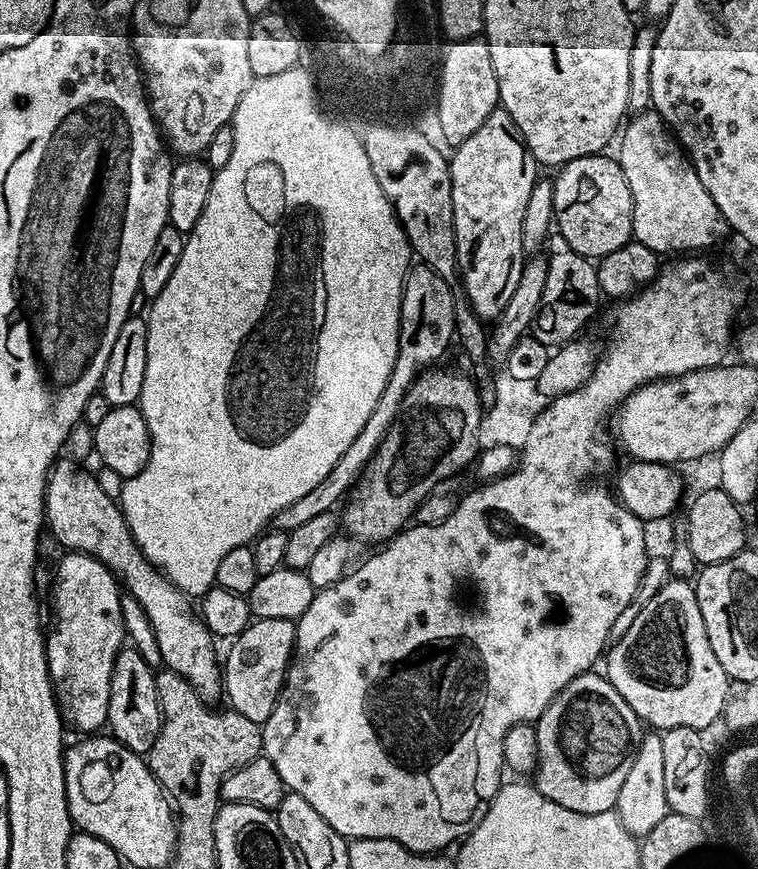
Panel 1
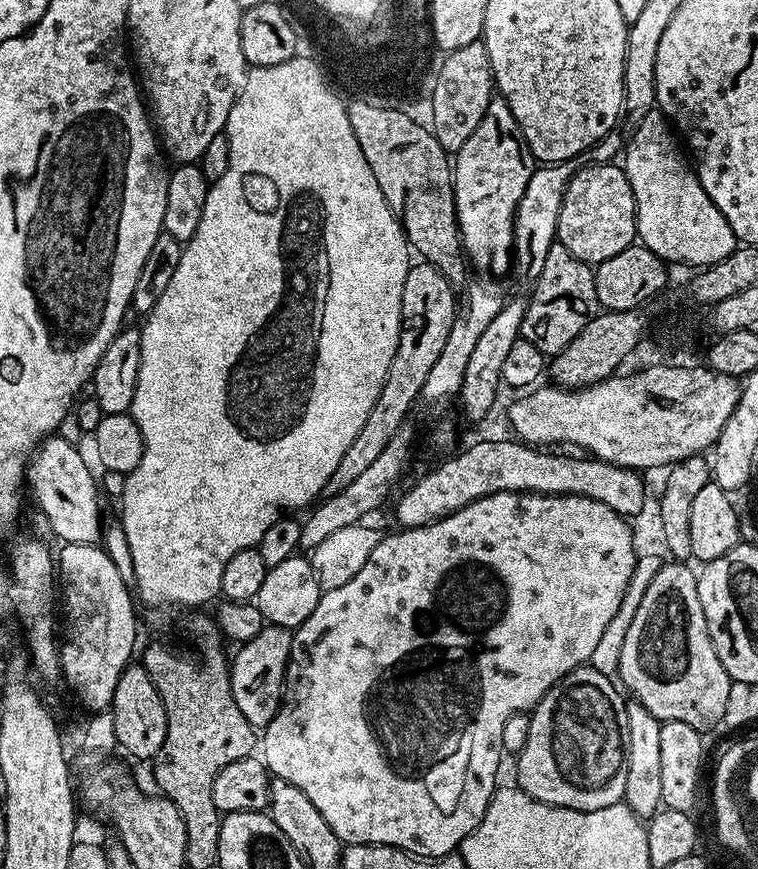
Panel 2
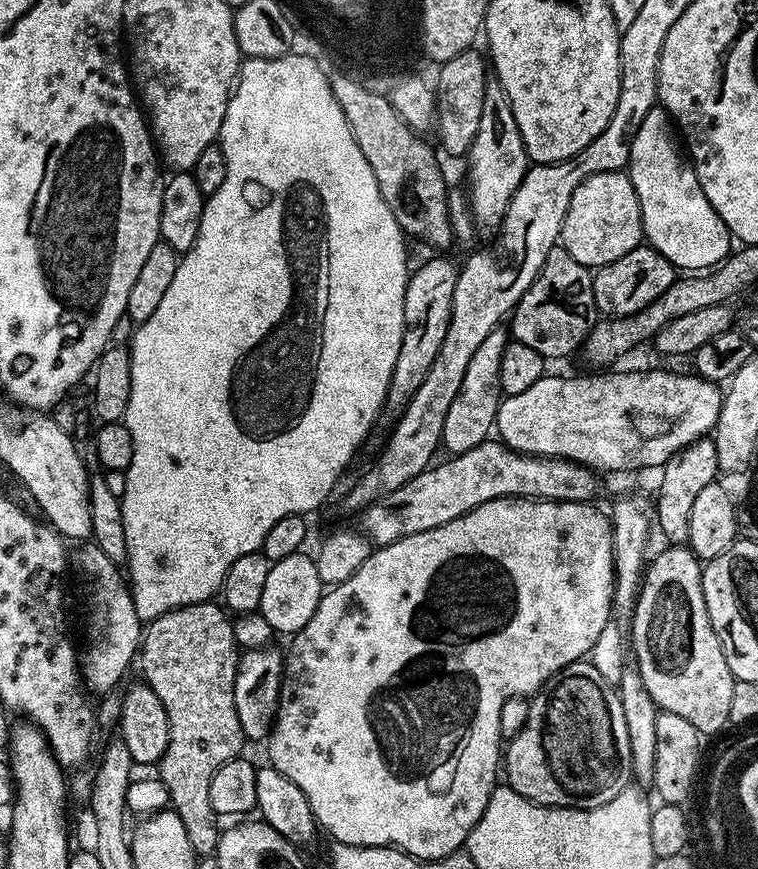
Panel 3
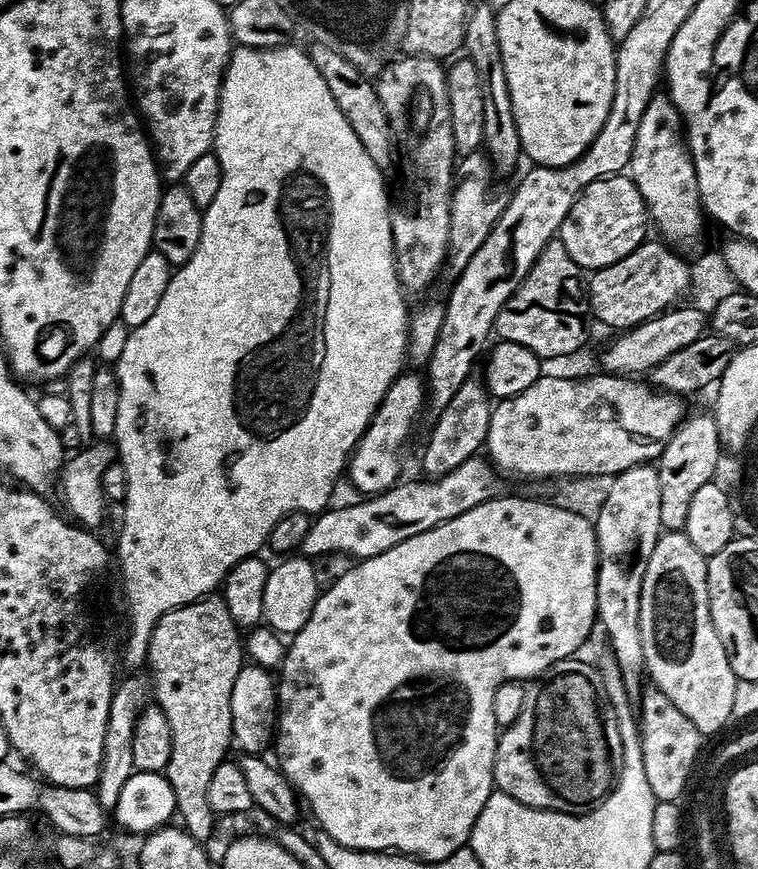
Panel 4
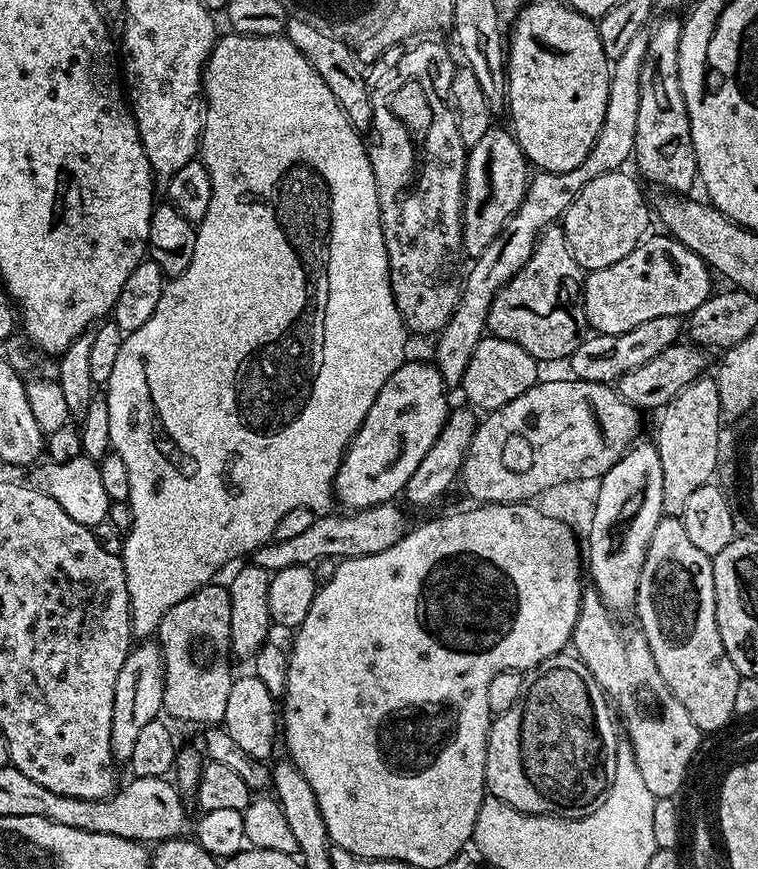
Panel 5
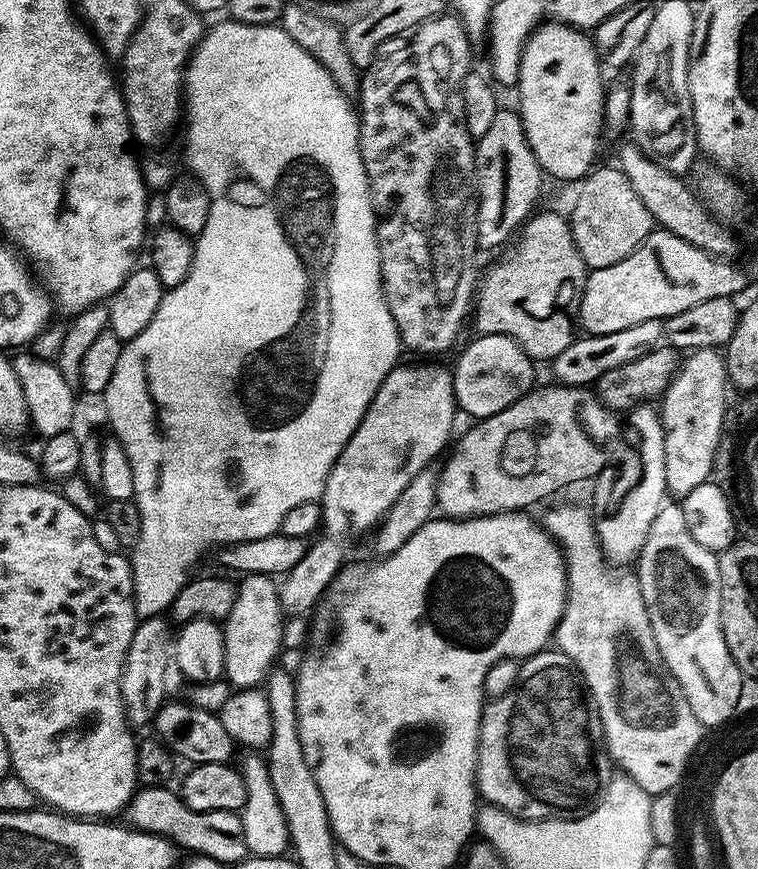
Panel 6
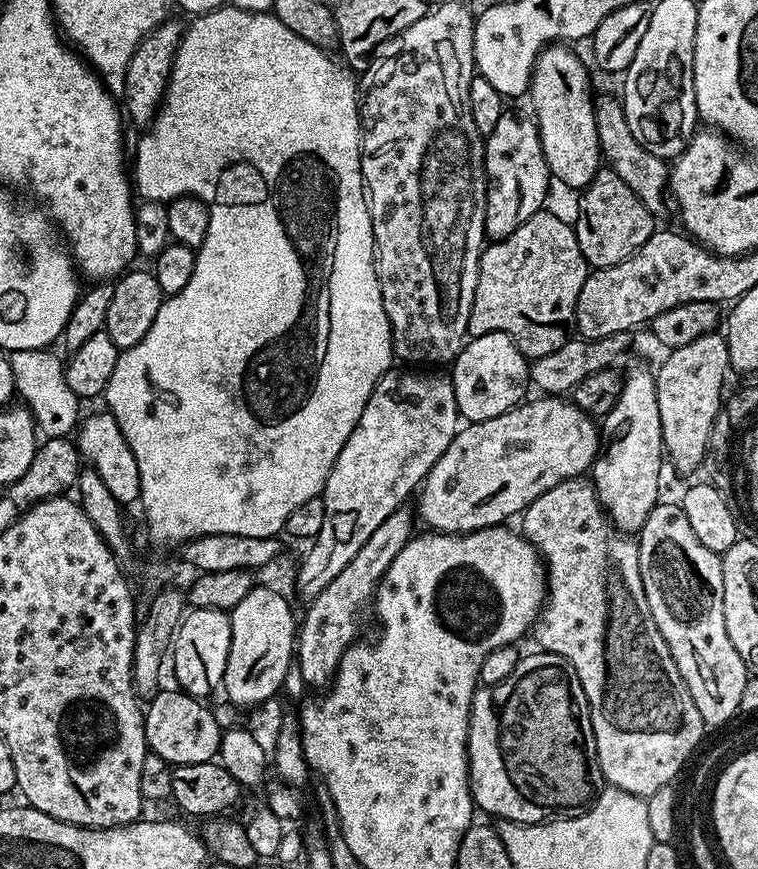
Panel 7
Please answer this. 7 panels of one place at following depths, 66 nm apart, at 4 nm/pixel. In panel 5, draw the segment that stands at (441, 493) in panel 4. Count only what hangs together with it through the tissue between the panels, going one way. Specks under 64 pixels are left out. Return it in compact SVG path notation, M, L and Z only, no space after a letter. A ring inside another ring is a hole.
M399 503L376 504L373 508L349 511L348 516L317 515L314 526L308 527L301 535L285 540L273 539L263 544L254 553L254 563L265 568L270 574L286 570L290 566L312 566L315 560L324 560L327 556L347 558L350 556L369 556L378 554L394 542L398 542L409 531L410 523L399 508Z

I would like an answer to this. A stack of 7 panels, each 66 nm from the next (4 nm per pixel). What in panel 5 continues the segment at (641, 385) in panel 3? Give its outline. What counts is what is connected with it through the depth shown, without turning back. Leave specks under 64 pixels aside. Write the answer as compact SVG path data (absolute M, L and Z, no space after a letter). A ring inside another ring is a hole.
M575 378L568 380L544 380L541 379L526 394L518 394L506 406L493 408L487 413L488 416L479 421L476 426L476 432L472 436L472 445L468 448L468 455L464 457L464 466L462 469L462 484L464 488L473 496L473 501L483 502L485 504L514 504L517 502L527 502L531 495L538 494L540 490L546 487L555 486L560 482L570 482L571 479L594 478L606 475L607 471L616 464L616 461L623 456L626 449L633 443L632 435L636 432L637 409L628 404L617 392L615 387L607 383L598 381L586 381Z

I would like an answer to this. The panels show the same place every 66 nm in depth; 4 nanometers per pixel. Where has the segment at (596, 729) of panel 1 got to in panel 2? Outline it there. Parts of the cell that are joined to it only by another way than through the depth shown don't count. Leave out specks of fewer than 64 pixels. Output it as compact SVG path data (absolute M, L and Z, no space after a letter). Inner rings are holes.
M581 666L567 672L531 709L526 742L514 756L515 783L530 798L579 812L602 810L623 801L626 733L622 717L626 700L612 683L591 666Z

